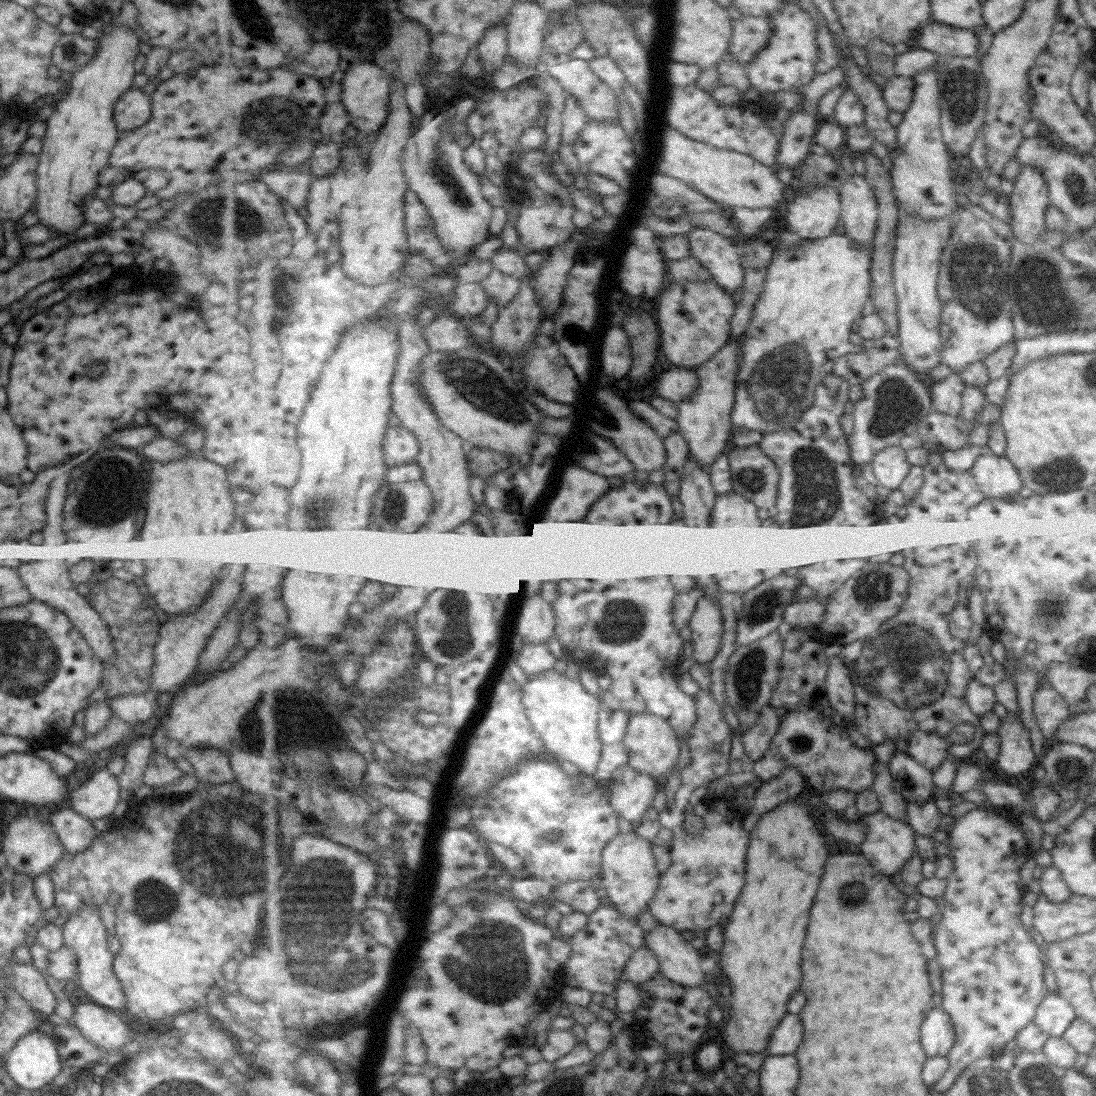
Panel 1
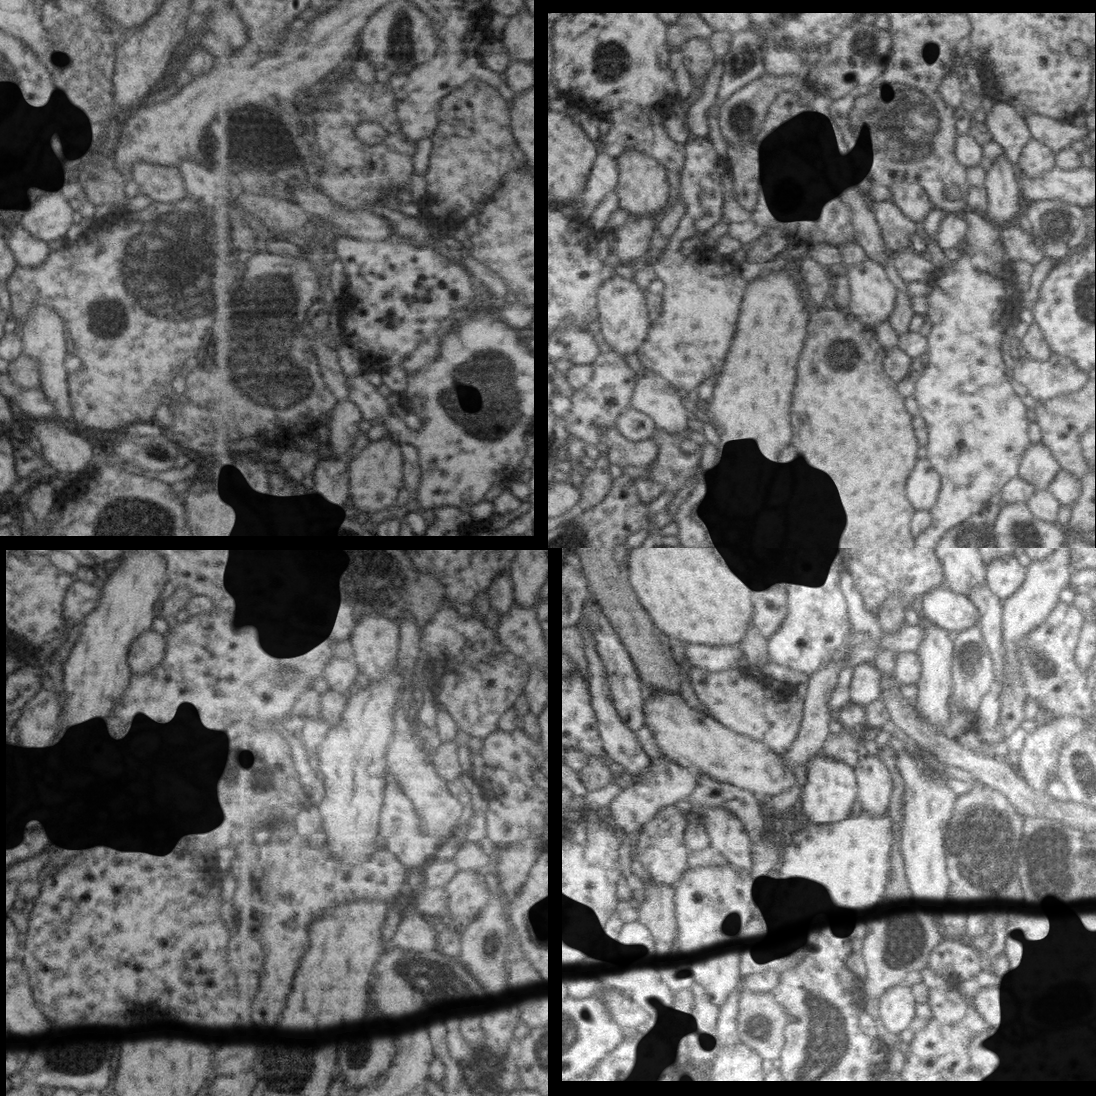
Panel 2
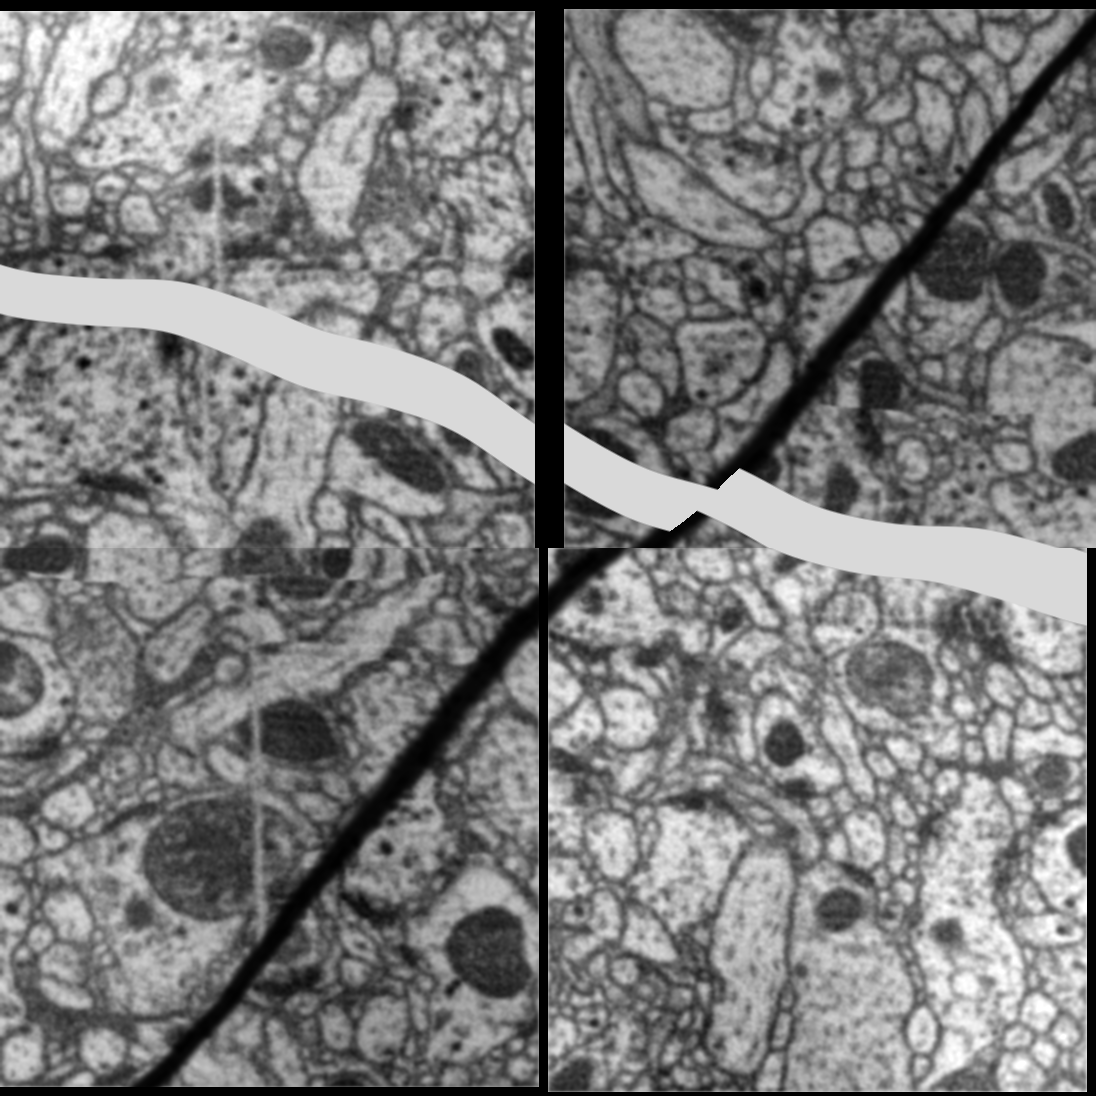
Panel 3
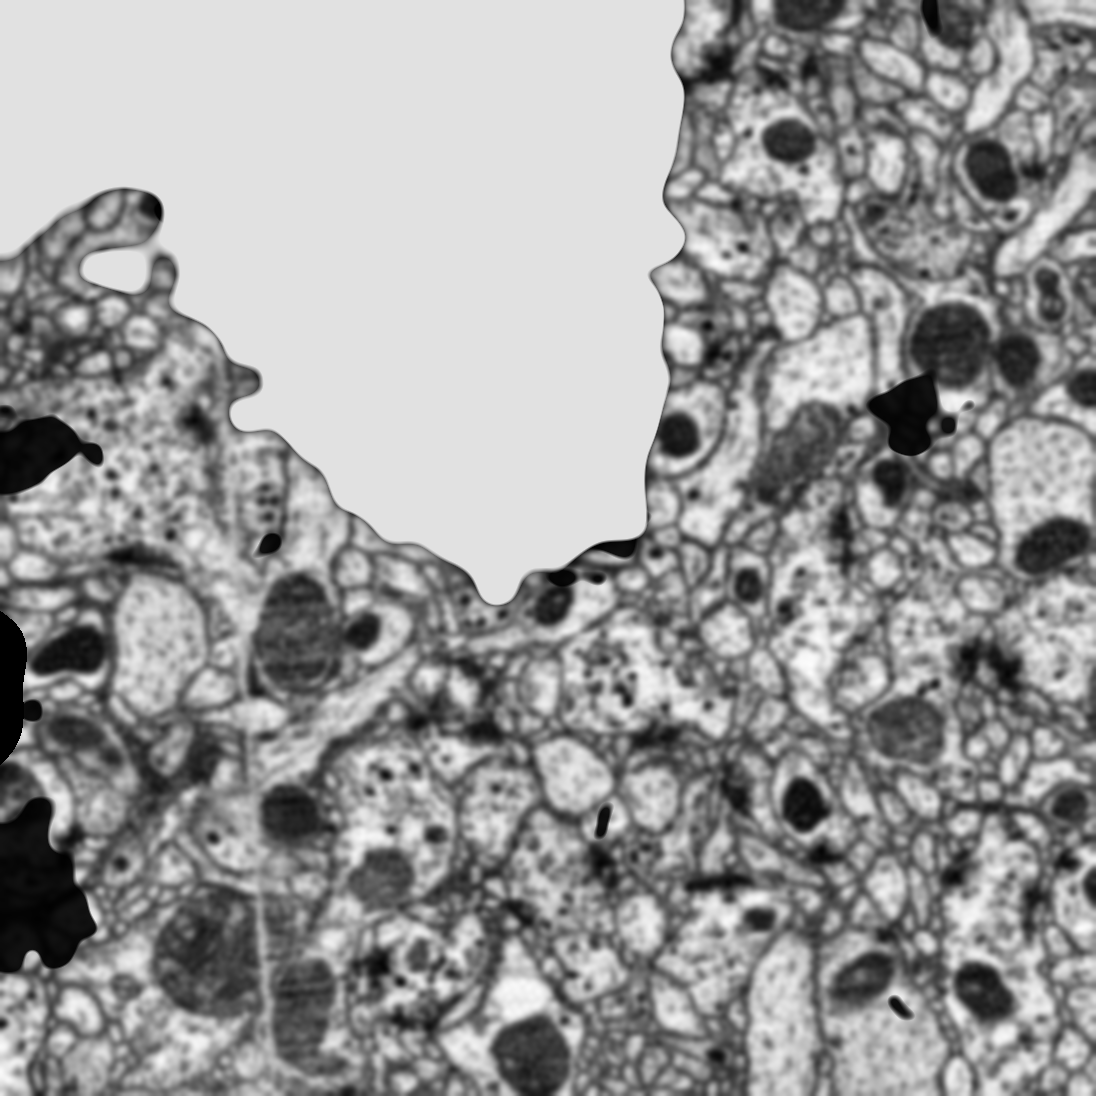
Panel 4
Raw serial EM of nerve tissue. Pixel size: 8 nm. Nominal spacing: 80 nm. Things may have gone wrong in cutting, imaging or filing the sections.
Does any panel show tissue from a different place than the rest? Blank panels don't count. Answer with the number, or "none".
none

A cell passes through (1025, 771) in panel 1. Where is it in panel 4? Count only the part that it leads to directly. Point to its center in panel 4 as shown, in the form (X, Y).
(1013, 764)

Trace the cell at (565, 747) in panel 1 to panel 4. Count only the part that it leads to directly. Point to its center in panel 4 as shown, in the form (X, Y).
(576, 778)

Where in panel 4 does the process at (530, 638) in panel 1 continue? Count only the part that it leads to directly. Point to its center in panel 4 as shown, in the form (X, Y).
(542, 683)

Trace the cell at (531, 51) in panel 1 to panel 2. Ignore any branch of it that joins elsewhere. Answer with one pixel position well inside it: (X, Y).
(533, 569)

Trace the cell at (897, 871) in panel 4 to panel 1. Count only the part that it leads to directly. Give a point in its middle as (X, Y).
(891, 843)

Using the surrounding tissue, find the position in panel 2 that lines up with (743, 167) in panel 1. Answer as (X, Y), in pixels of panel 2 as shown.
(767, 755)

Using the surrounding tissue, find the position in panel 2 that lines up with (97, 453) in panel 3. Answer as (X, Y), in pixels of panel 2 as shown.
(138, 981)

